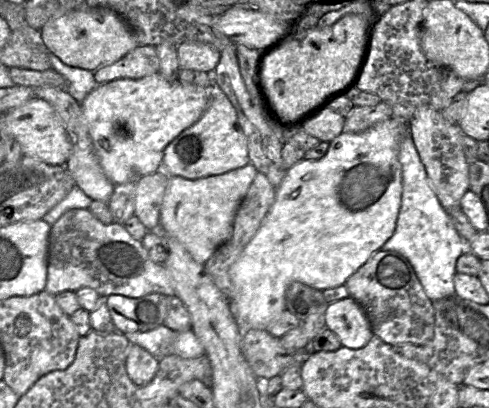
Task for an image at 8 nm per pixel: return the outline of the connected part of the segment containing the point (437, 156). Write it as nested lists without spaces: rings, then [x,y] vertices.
[[[430,105],[419,106],[408,124],[429,183],[441,206],[447,213],[461,209],[461,199],[469,190],[469,178],[467,158],[462,148],[463,133],[459,125],[445,120],[441,111]]]

